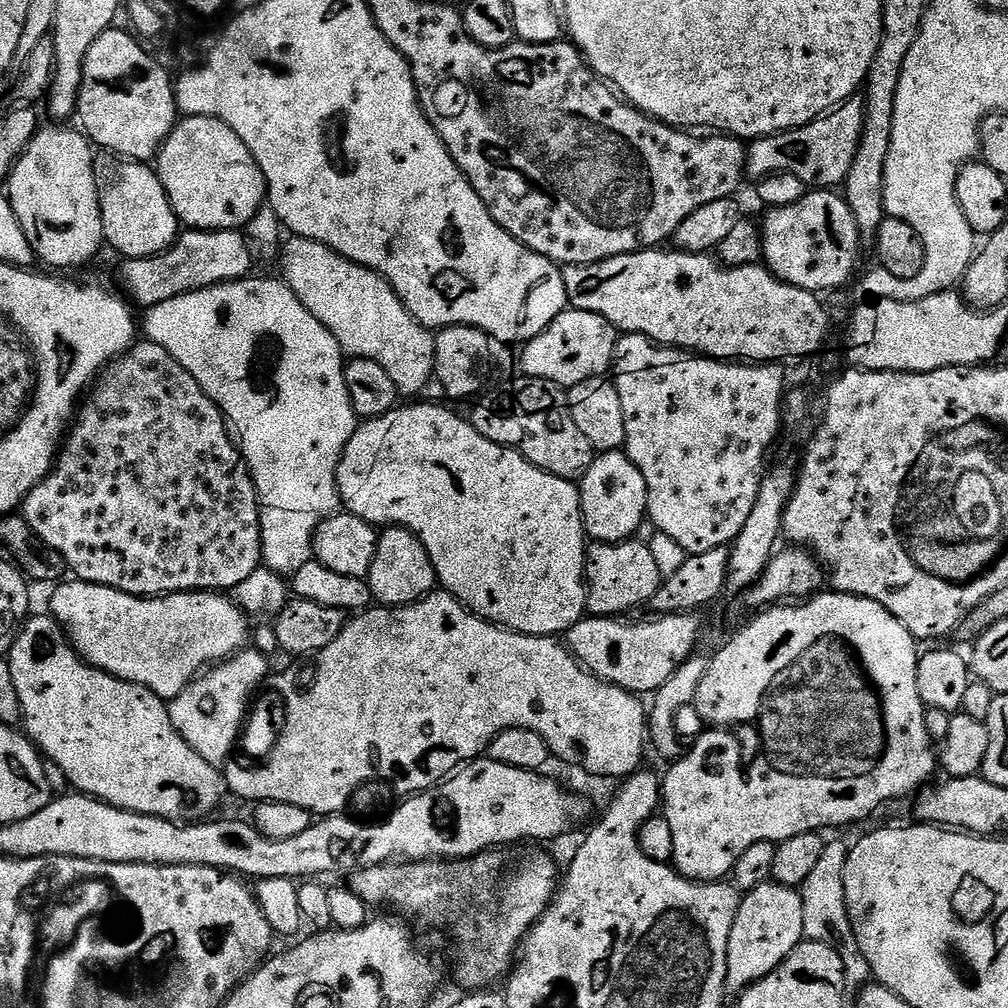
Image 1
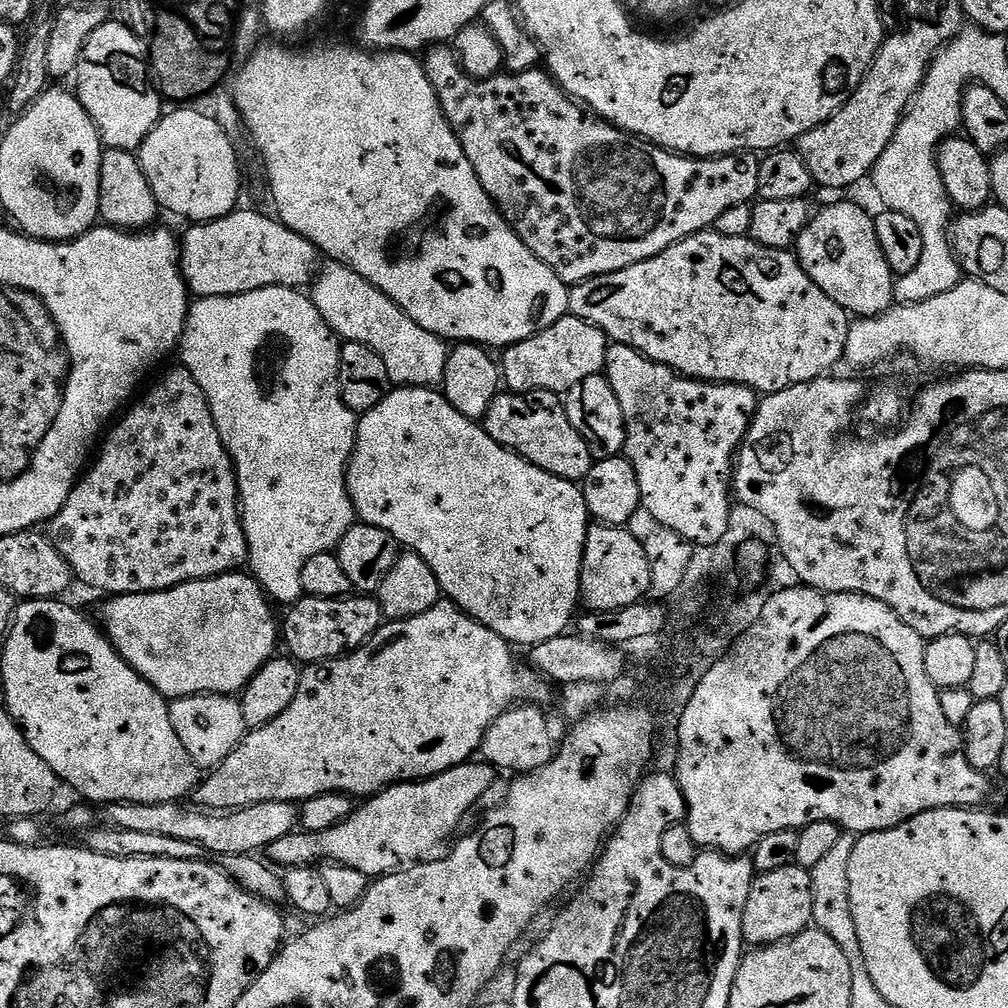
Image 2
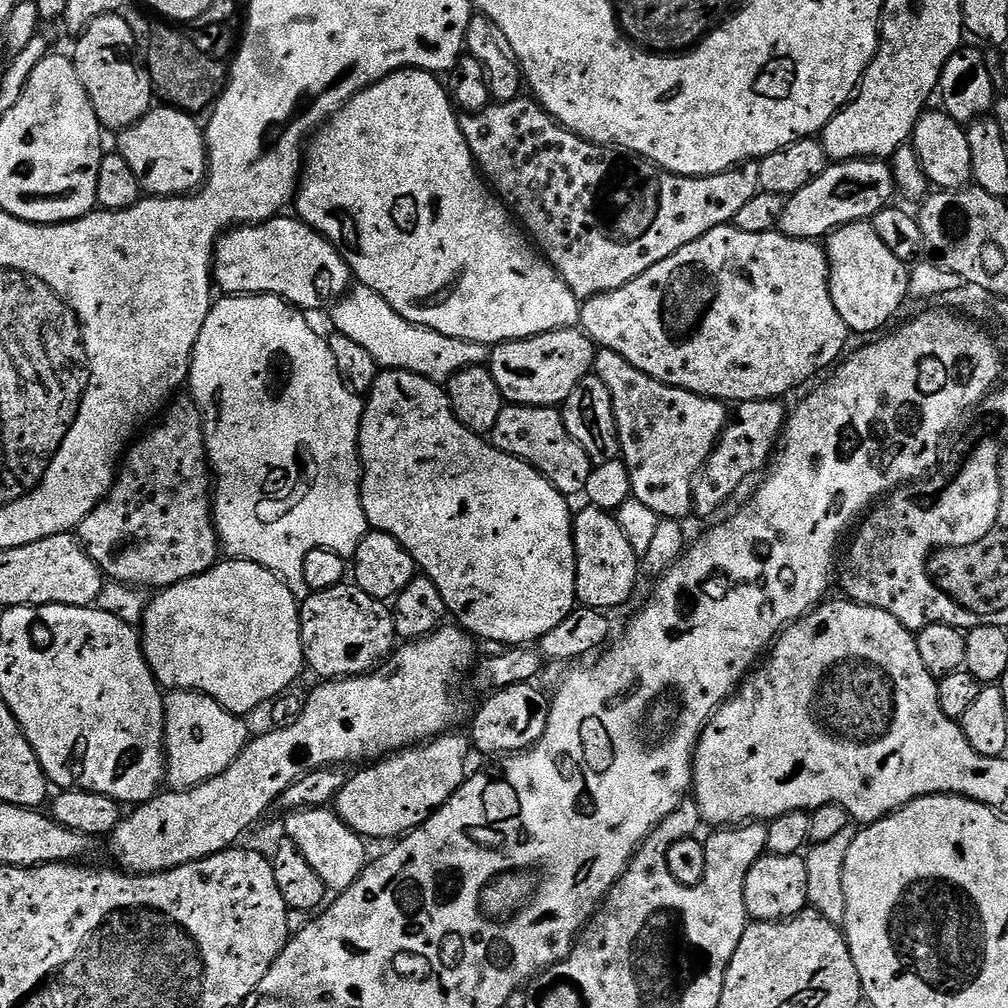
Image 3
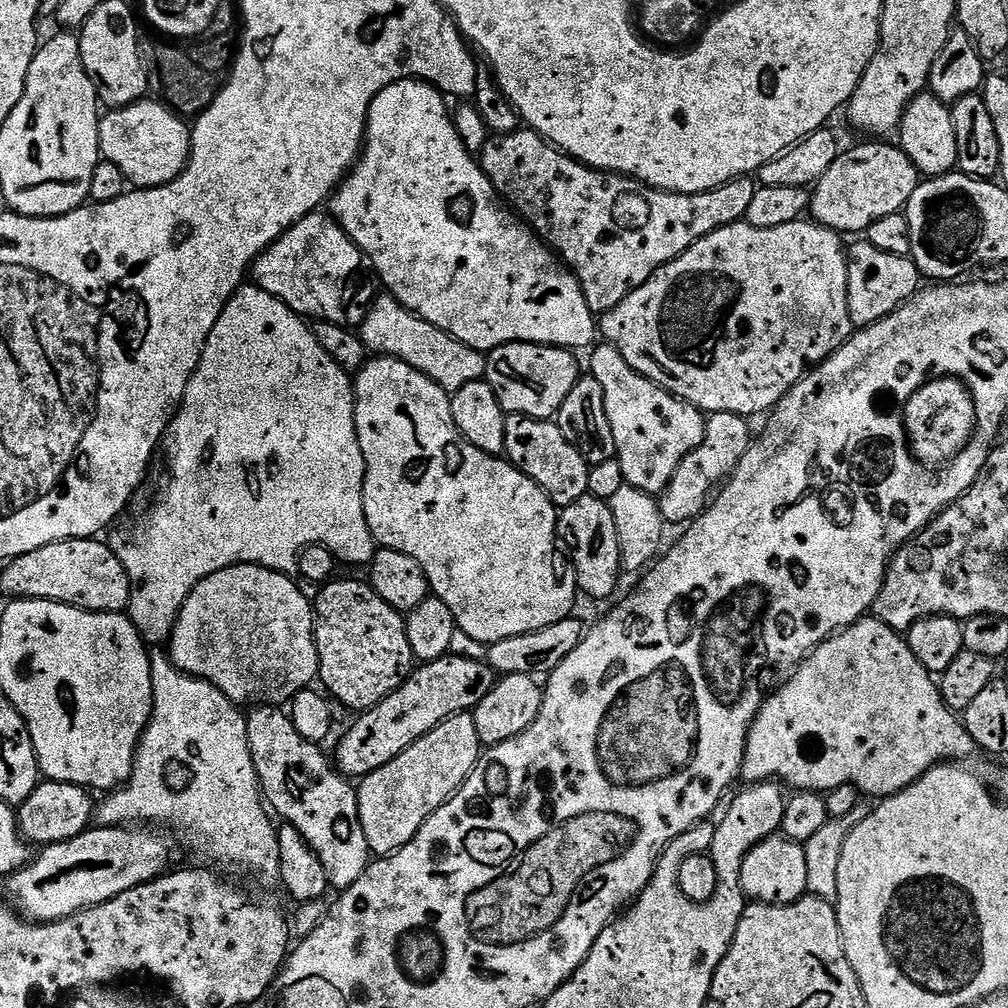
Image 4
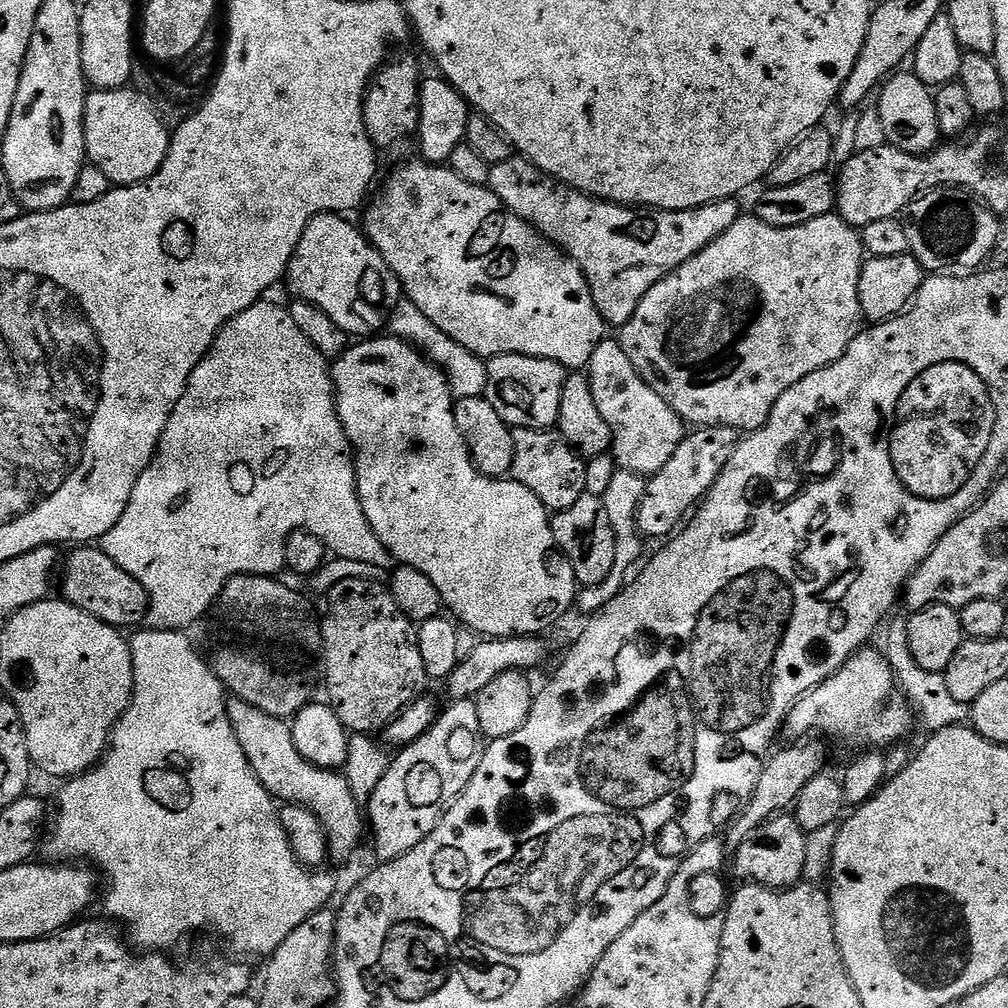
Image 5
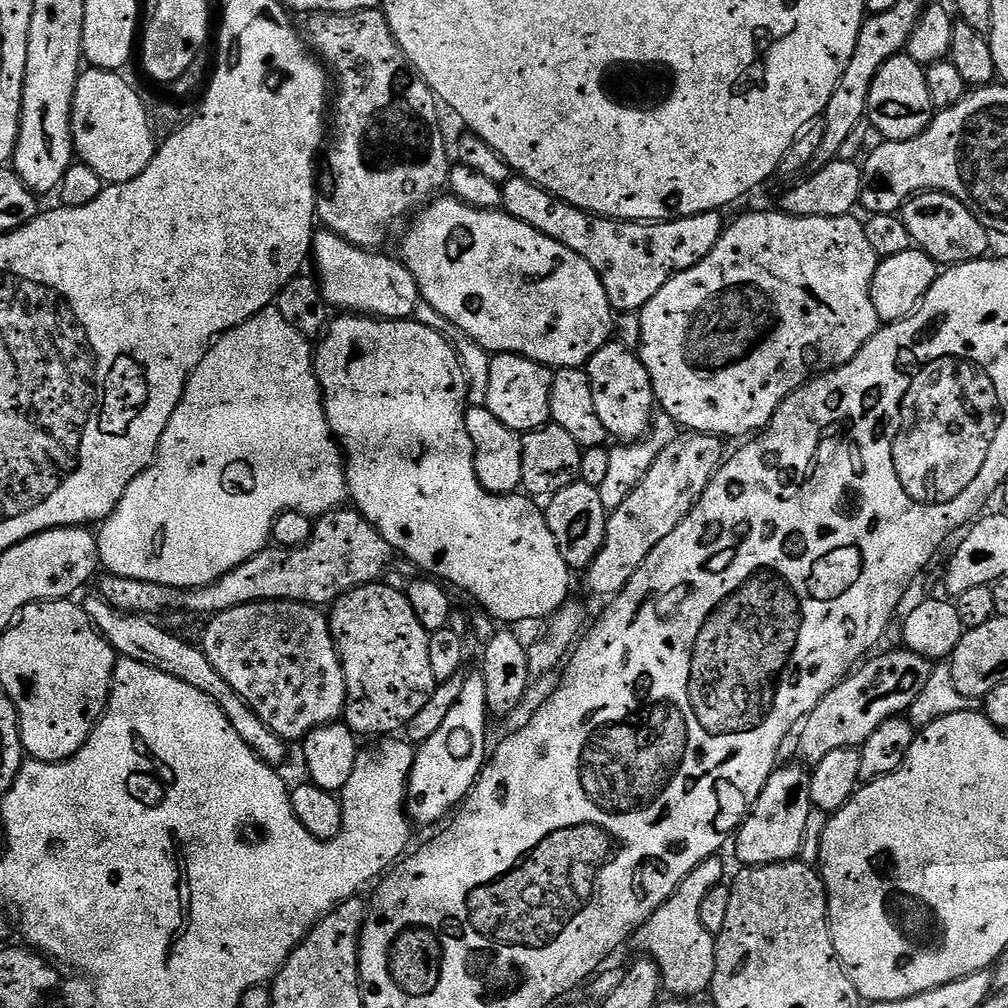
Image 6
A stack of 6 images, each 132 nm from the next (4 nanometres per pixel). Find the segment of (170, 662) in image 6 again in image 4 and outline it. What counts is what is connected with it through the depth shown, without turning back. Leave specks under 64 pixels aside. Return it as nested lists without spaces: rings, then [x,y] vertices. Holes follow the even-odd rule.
[[[256,706],[247,713],[248,741],[250,754],[254,758],[256,777],[260,779],[263,799],[267,807],[285,824],[292,824],[306,838],[310,850],[318,854],[322,867],[326,869],[326,878],[333,889],[343,890],[354,886],[358,878],[368,869],[370,853],[366,834],[362,834],[362,822],[358,814],[357,789],[353,781],[334,767],[333,761],[324,752],[321,745],[304,740],[295,729],[291,715],[276,706]]]

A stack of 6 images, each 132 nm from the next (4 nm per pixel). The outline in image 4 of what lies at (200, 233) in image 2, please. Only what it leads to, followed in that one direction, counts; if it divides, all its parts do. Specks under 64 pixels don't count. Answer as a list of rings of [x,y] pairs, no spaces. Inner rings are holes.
[[[317,210],[302,218],[294,226],[287,228],[281,236],[267,248],[261,256],[257,256],[250,269],[250,280],[255,287],[266,290],[274,298],[278,298],[288,309],[305,318],[326,324],[344,324],[344,295],[348,292],[348,283],[356,276],[360,268],[362,253],[357,244],[342,230],[342,226],[331,215]]]

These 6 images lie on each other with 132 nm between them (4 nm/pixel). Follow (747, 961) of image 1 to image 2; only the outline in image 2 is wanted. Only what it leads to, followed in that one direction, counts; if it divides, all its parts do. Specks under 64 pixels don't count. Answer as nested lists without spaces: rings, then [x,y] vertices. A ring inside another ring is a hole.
[[[794,863],[782,870],[759,873],[750,886],[746,910],[742,914],[742,934],[748,946],[778,944],[797,936],[812,924],[812,874]]]

